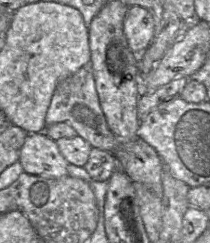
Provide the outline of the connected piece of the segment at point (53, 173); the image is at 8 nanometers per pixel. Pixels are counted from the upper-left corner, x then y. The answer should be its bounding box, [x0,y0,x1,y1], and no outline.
[18,133,68,178]

